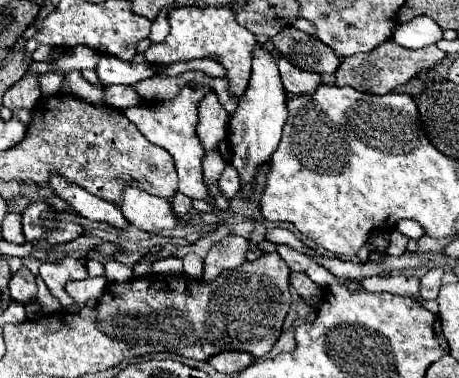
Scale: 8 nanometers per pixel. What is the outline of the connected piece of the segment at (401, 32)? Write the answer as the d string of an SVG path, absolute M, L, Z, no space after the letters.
M415 16L409 22L397 24L391 38L405 48L423 48L429 44L437 44L443 38L443 30L441 26L437 26L437 22L433 22L433 18Z

